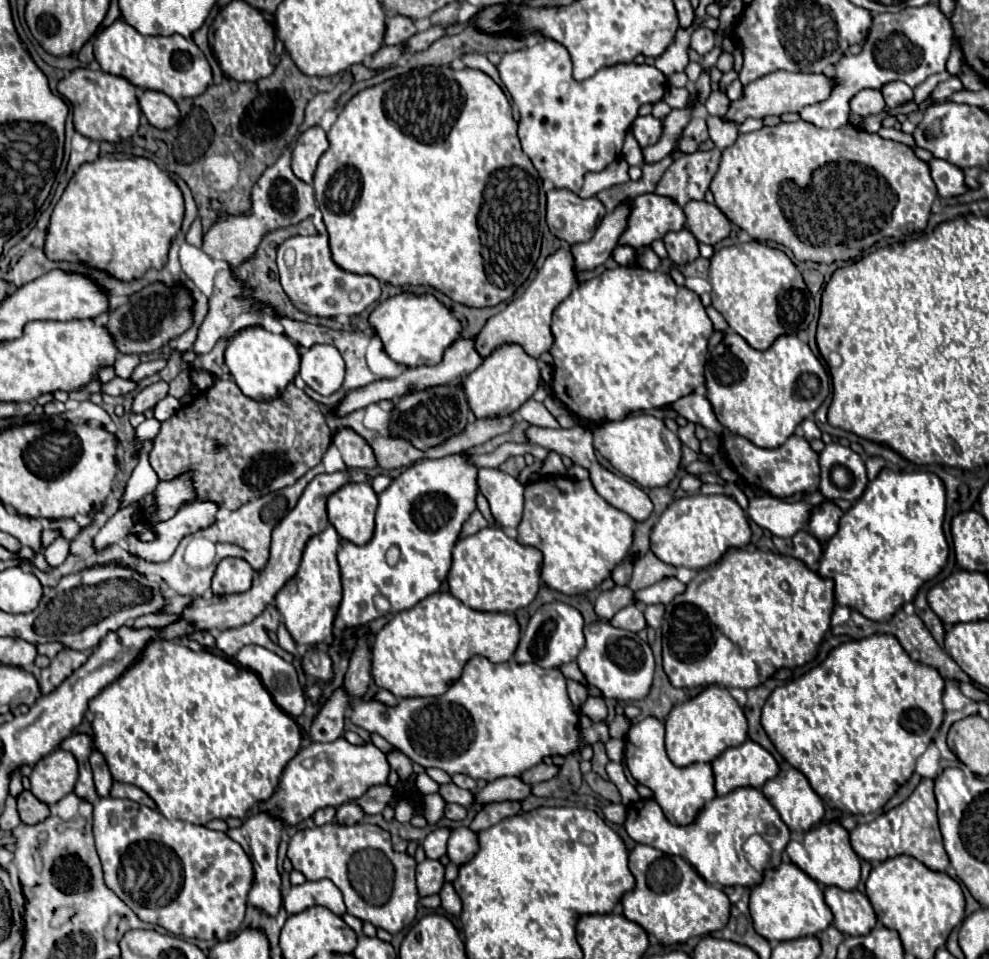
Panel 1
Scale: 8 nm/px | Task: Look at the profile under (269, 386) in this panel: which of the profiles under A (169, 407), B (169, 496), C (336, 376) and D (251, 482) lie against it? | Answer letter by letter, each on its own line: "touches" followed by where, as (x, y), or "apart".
A: apart
B: apart
C: touches (299, 364)
D: touches (251, 397)

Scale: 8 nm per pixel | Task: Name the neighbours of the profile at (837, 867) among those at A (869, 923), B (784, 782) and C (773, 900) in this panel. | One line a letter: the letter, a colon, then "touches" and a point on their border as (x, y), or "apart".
A: touches (839, 887)
B: touches (812, 828)
C: touches (804, 871)

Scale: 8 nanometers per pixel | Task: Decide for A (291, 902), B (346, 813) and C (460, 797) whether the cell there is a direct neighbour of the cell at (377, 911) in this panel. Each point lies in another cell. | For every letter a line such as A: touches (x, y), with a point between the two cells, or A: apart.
A: touches (334, 885)
B: touches (346, 824)
C: apart

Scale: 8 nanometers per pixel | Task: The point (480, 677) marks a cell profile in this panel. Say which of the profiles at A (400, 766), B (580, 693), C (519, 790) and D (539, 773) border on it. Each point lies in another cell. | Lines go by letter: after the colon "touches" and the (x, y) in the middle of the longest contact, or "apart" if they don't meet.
A: touches (406, 755)
B: touches (568, 696)
C: touches (503, 777)
D: touches (530, 768)

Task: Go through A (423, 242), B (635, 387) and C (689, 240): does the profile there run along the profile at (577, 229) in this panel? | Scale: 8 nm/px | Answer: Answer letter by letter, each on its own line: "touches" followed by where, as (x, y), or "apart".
A: touches (545, 211)
B: apart
C: apart

